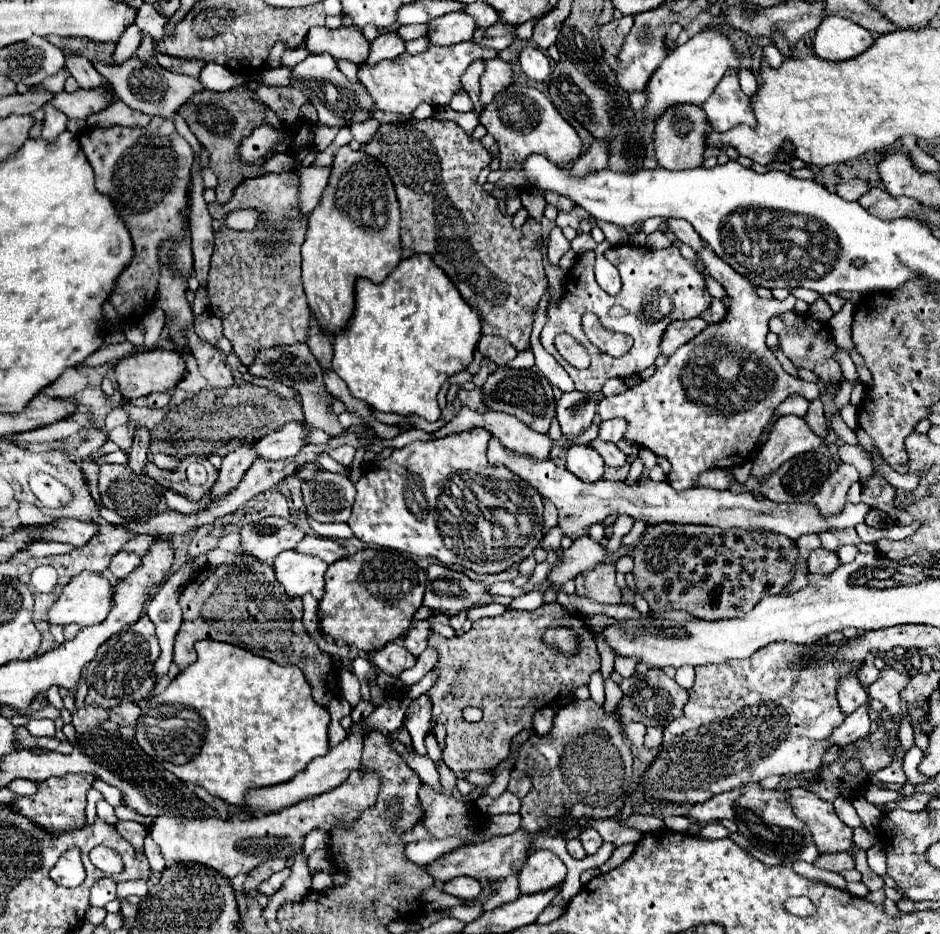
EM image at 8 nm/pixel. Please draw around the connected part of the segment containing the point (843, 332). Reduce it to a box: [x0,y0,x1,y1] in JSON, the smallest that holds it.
[829,300,863,364]

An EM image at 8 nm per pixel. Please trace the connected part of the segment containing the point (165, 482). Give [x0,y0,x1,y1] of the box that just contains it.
[143,456,219,500]

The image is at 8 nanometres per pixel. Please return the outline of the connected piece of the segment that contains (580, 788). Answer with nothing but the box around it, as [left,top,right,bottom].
[515,700,633,832]

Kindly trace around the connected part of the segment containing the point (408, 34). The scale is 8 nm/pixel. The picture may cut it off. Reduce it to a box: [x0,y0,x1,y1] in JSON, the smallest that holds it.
[399,24,429,40]

